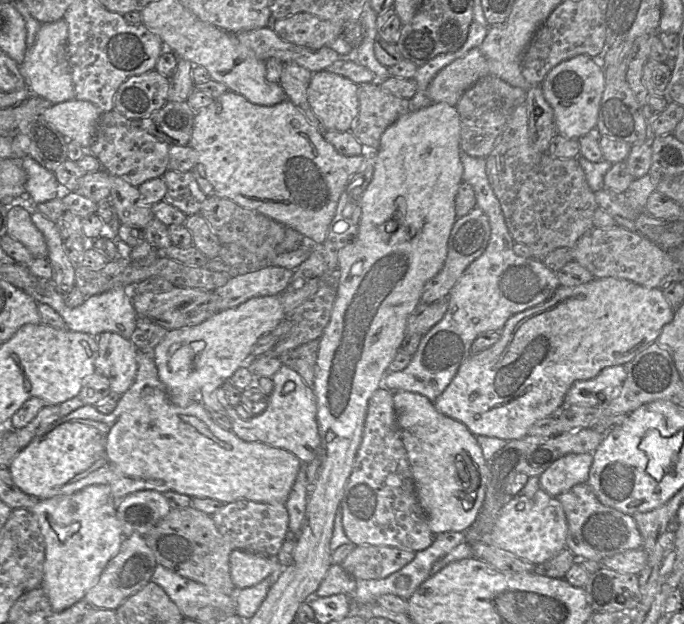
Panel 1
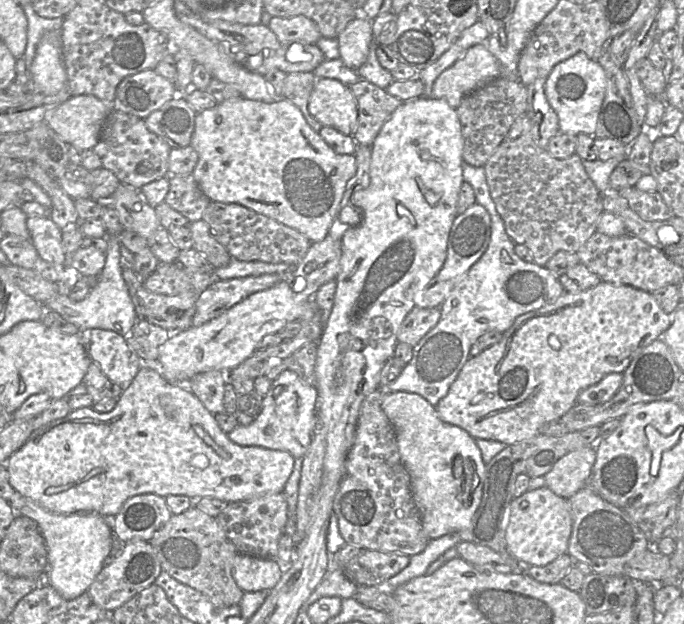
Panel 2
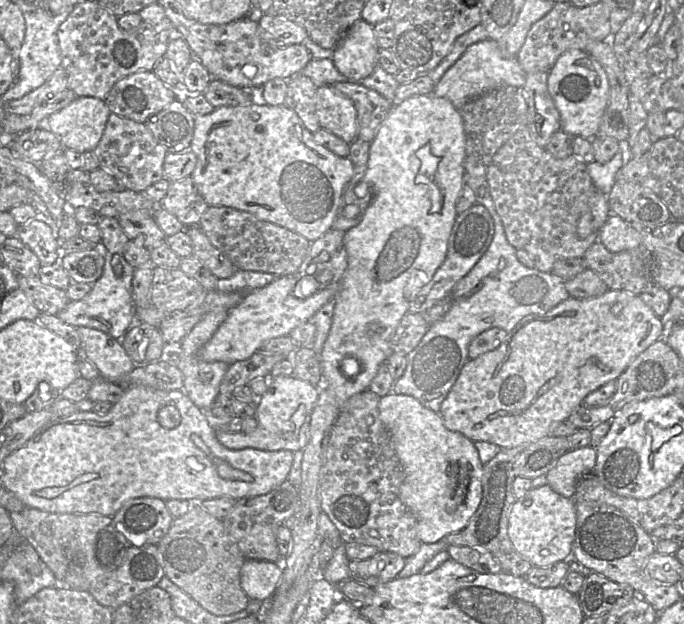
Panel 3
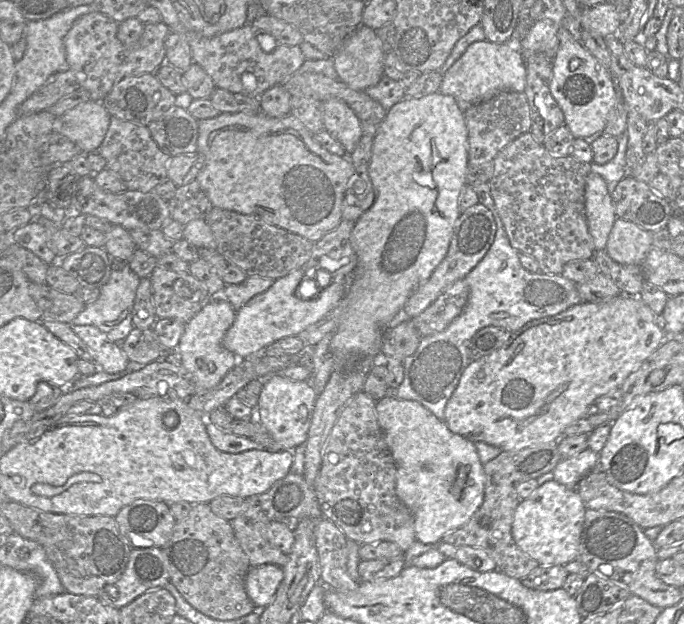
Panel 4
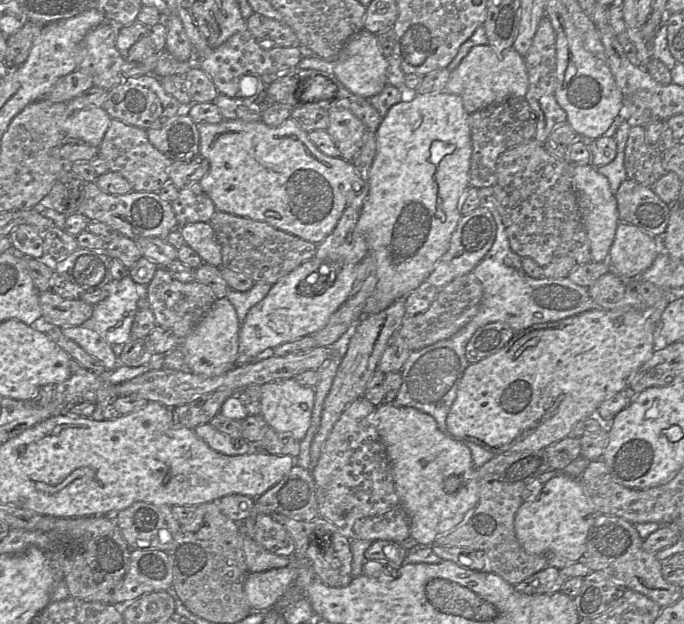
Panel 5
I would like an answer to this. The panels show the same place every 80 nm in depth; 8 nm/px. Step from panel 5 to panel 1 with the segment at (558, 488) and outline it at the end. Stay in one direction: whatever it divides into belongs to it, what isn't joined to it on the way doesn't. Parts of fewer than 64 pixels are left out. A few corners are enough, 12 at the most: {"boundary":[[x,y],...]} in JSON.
{"boundary":[[539,488],[503,506],[490,545],[532,564],[566,548],[561,503]]}

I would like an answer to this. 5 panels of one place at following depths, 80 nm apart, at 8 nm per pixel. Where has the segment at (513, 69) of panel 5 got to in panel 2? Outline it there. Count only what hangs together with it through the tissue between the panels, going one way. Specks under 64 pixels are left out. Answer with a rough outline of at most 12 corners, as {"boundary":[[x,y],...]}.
{"boundary":[[486,44],[438,76],[431,97],[456,110],[467,94],[501,76]]}

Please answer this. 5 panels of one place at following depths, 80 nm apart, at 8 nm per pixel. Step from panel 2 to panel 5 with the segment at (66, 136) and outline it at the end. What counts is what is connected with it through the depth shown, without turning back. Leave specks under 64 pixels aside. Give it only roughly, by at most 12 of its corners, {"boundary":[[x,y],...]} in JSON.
{"boundary":[[103,107],[77,110],[65,136],[99,149],[111,117]]}

